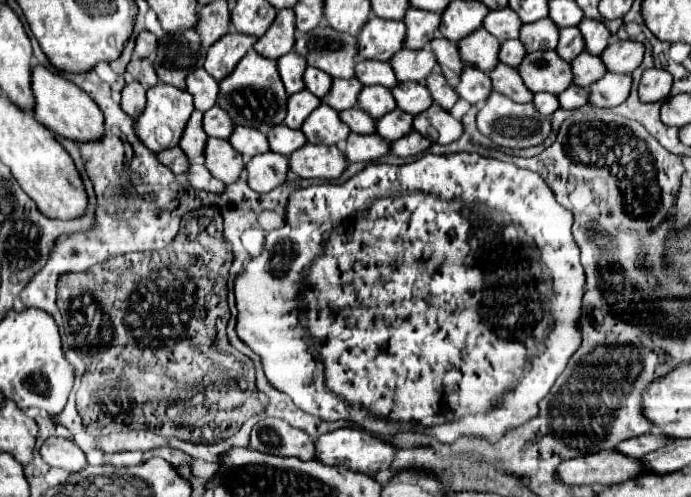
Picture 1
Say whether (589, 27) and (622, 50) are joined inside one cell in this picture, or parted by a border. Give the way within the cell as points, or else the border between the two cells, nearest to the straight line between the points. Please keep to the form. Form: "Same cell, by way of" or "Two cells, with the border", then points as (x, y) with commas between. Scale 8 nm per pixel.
Two cells, with the border (600, 56), (602, 54), (602, 51), (604, 51), (604, 49), (606, 49), (606, 47), (610, 45), (611, 38), (613, 37)

